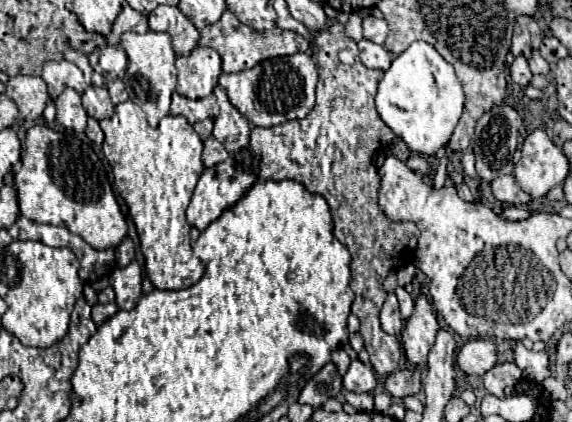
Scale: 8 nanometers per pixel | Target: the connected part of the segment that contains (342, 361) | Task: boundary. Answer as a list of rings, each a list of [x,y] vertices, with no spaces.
[[[335,350],[333,352],[333,364],[337,366],[337,372],[341,376],[345,376],[345,372],[349,368],[349,356],[347,356],[347,352],[345,350]]]

